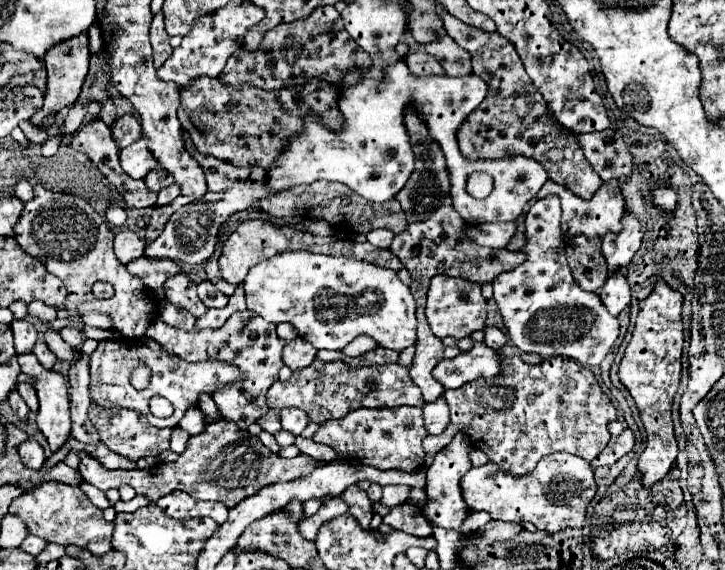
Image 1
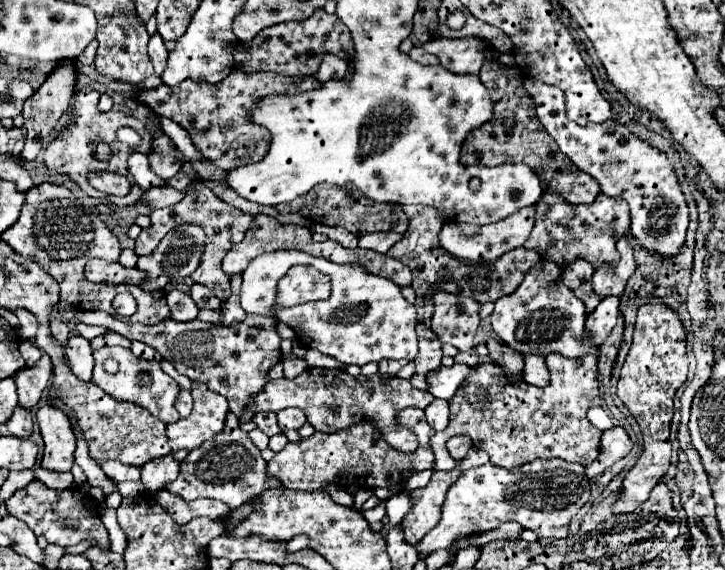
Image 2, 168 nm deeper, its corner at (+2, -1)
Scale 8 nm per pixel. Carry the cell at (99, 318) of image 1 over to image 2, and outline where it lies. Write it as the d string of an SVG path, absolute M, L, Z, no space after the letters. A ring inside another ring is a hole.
M77 311L77 319L87 325L99 325L111 329L127 339L137 339L157 349L167 361L175 365L181 375L187 375L193 381L205 383L215 393L221 393L229 401L229 411L239 419L249 407L249 401L269 383L269 369L281 361L281 337L277 331L277 317L257 317L247 315L241 323L231 325L213 325L193 319L189 323L177 323L165 319L157 325L131 325L119 321L117 317L103 311Z

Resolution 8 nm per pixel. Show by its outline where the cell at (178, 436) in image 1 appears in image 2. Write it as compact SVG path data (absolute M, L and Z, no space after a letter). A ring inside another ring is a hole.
M201 383L193 385L191 395L193 395L193 401L195 401L191 415L187 419L179 419L179 421L167 425L167 437L169 437L171 451L177 451L177 449L189 449L189 451L197 449L203 441L213 439L225 425L225 417L227 417L227 399L225 397L221 397L219 393L209 391Z

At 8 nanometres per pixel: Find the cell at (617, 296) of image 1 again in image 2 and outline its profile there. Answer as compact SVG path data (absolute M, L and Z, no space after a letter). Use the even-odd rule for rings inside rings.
M605 297L599 301L593 313L587 317L587 331L595 337L595 345L601 345L619 317L619 297Z

